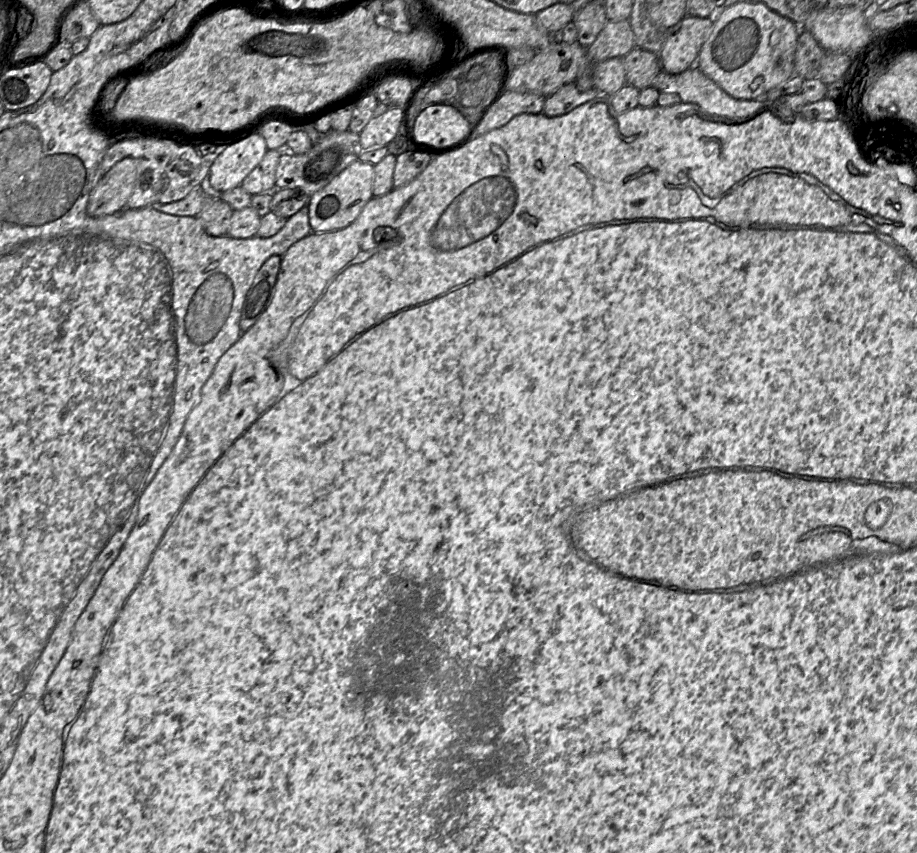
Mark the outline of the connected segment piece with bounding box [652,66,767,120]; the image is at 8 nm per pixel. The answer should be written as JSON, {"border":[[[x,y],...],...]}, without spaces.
{"border":[[[693,66],[686,71],[674,75],[661,70],[652,82],[652,87],[660,92],[676,93],[683,103],[693,103],[698,105],[704,112],[717,116],[723,120],[746,120],[758,114],[766,103],[761,100],[739,100],[731,97],[713,80],[707,77],[697,66]]]}

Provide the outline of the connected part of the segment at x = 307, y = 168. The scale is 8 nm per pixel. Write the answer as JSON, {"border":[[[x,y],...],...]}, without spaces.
{"border":[[[348,130],[324,134],[319,142],[314,143],[312,148],[302,155],[282,151],[275,173],[275,189],[300,189],[311,196],[348,165],[358,160],[362,151],[359,134]]]}

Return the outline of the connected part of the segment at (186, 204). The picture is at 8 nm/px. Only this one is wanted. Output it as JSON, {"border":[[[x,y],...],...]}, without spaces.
{"border":[[[207,177],[199,188],[193,189],[183,199],[171,203],[153,203],[146,207],[176,216],[196,217],[211,199],[220,198],[221,193],[208,186]]]}

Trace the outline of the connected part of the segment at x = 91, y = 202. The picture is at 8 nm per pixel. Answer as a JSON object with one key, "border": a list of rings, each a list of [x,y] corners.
{"border":[[[126,157],[111,167],[90,193],[86,212],[91,217],[119,212],[127,207],[138,176],[138,161]]]}

